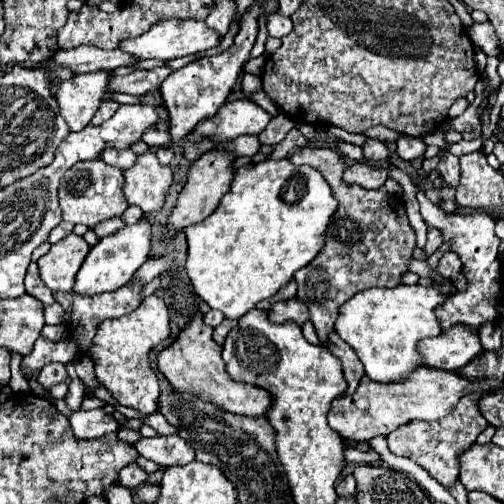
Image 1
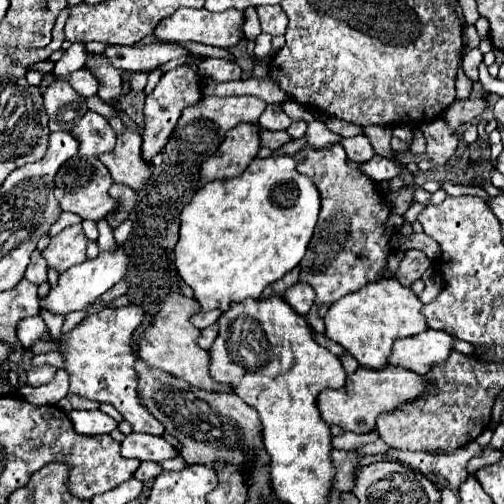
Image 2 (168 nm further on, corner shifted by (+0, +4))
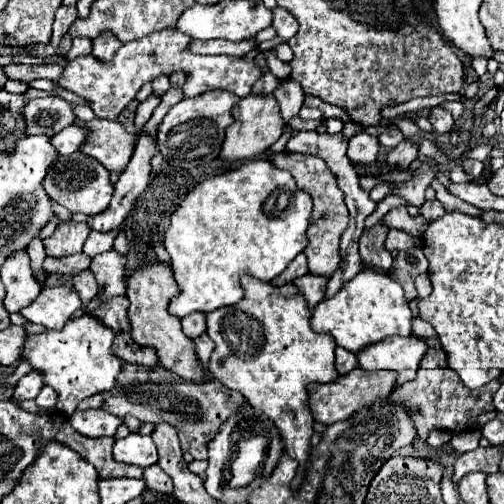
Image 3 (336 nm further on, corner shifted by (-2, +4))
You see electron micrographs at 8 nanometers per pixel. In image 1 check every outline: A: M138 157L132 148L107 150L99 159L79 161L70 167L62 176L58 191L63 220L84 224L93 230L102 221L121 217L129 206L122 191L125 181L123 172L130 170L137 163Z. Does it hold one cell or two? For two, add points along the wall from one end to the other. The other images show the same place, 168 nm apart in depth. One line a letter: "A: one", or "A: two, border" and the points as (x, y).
A: two, border (100, 158), (112, 165), (123, 171)

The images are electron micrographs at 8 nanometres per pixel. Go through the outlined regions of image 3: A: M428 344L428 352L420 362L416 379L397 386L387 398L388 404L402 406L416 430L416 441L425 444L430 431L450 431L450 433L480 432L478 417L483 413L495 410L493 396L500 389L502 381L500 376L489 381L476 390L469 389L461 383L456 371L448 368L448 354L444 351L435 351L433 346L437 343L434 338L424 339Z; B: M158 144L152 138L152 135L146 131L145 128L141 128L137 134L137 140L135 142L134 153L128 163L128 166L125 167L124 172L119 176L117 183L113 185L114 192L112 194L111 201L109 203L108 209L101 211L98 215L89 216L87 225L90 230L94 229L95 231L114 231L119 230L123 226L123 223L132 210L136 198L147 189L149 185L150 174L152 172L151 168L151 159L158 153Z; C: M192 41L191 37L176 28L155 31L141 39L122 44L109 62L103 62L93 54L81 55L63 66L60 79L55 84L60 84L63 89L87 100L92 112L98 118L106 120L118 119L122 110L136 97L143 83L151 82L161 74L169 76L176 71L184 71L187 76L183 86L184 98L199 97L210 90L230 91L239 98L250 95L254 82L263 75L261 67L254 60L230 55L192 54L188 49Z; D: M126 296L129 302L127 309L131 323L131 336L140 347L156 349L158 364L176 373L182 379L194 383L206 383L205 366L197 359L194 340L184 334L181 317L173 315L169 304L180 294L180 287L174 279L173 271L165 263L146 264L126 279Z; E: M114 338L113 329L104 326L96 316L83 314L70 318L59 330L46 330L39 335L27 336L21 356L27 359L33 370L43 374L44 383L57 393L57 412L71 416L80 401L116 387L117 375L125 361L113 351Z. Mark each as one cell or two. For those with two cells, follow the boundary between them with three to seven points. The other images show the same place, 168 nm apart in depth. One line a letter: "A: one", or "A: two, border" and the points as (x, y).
A: one
B: one
C: one
D: one
E: one

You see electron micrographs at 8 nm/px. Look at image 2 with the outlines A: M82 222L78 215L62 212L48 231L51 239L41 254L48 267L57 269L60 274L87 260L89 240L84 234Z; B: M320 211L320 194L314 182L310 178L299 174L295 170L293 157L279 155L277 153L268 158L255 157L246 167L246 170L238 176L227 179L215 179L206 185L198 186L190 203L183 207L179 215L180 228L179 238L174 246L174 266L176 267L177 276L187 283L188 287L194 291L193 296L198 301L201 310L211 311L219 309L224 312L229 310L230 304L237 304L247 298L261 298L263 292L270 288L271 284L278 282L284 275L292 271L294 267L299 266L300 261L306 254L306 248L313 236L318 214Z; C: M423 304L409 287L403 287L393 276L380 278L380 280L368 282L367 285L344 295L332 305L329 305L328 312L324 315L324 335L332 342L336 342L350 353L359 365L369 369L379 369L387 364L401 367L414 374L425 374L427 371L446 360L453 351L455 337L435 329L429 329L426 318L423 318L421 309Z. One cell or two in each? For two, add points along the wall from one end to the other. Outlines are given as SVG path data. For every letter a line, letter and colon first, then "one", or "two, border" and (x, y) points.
A: two, border (80, 224), (74, 223), (65, 226), (51, 237)
B: one
C: two, border (428, 329), (413, 335), (397, 338), (392, 343), (386, 360), (387, 363)

